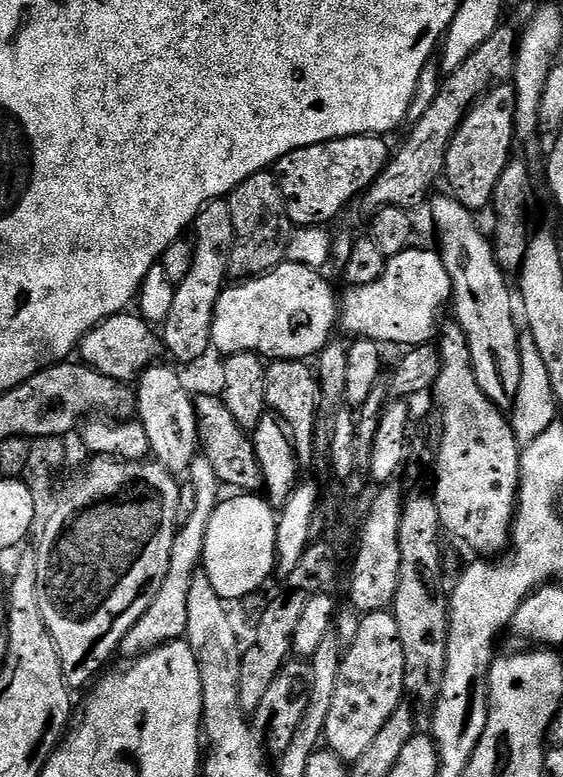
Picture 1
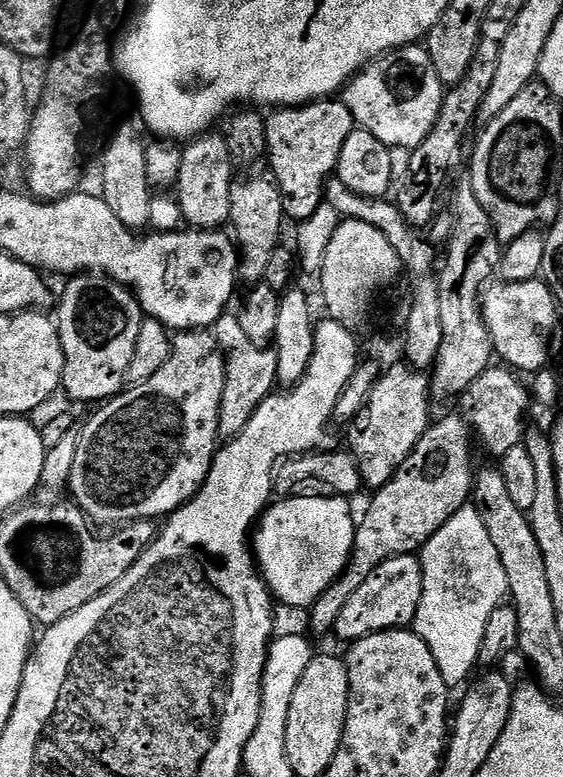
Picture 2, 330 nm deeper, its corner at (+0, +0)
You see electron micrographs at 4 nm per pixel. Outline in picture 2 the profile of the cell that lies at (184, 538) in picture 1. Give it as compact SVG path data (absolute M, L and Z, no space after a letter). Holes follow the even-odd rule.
M224 311L217 318L215 324L212 325L210 331L217 342L220 343L220 351L224 353L224 365L226 366L226 382L222 390L222 406L220 407L220 434L221 437L231 438L237 436L243 430L246 422L250 422L254 410L258 410L258 406L262 406L265 398L273 395L274 389L278 384L276 378L278 374L278 358L271 347L259 348L254 346L254 342L250 342L250 337L242 331L242 322L235 311Z

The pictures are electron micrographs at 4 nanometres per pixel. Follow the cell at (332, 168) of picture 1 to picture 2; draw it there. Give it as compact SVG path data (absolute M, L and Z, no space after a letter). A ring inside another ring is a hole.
M329 98L314 100L311 104L302 104L295 108L281 108L273 111L266 120L266 138L268 139L267 163L272 163L271 175L276 181L282 194L284 215L289 221L303 222L318 210L318 206L325 199L328 181L333 179L338 158L342 154L342 146L346 146L346 138L354 130L354 121L350 110L343 99Z

